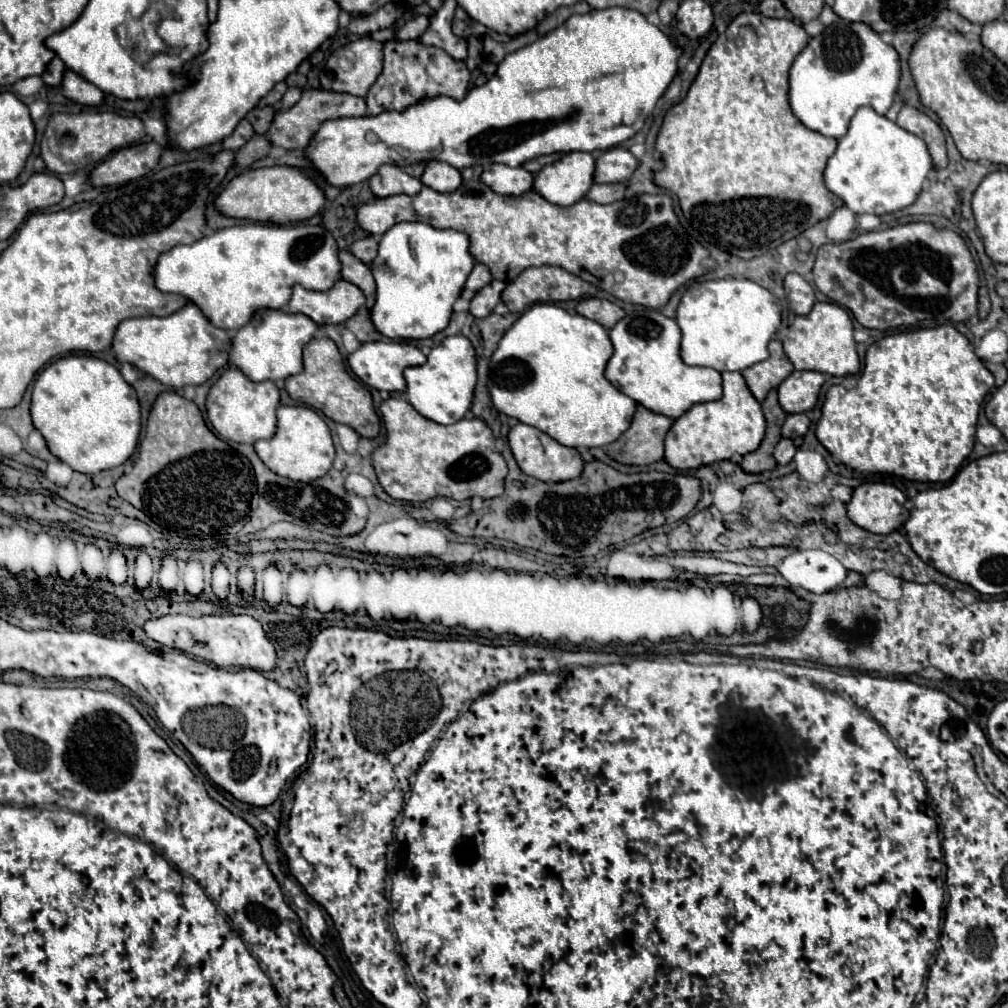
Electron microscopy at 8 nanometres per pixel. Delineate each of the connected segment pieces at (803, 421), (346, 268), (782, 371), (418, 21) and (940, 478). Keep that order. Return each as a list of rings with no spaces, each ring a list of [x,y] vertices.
[[[795,413],[795,415],[787,415],[785,423],[783,423],[783,429],[781,429],[781,435],[783,437],[789,437],[789,439],[797,439],[797,437],[803,437],[809,429],[809,419],[805,413]]]
[[[345,249],[339,251],[339,261],[341,261],[341,277],[351,281],[353,285],[357,285],[365,293],[367,307],[371,309],[375,303],[375,281],[373,281],[369,267]]]
[[[773,339],[769,343],[769,359],[761,361],[753,367],[747,367],[741,375],[749,387],[749,391],[753,393],[753,397],[757,401],[763,401],[765,395],[771,389],[777,389],[777,385],[793,371],[793,363],[787,359],[787,355],[783,353],[783,345],[781,341]]]
[[[415,15],[411,21],[407,21],[401,29],[397,29],[397,39],[417,39],[423,35],[423,31],[429,27],[429,19],[425,15]]]
[[[941,325],[933,329],[915,329],[905,333],[887,335],[881,343],[875,343],[865,353],[865,367],[855,383],[855,387],[831,387],[825,395],[825,403],[821,409],[821,419],[817,423],[817,439],[819,443],[841,463],[847,467],[859,471],[859,473],[893,473],[897,477],[905,477],[909,481],[931,481],[931,483],[945,483],[955,477],[961,463],[967,459],[967,455],[973,451],[975,445],[975,429],[977,429],[977,415],[981,409],[981,403],[985,395],[993,389],[993,375],[983,365],[983,361],[975,355],[971,343],[965,335],[961,335],[953,325]]]

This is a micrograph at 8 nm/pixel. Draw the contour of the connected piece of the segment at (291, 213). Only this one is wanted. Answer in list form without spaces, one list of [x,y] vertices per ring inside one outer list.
[[[263,167],[251,169],[231,179],[221,195],[215,197],[215,209],[233,219],[253,219],[267,223],[293,223],[313,217],[325,203],[321,189],[299,169],[293,167]]]

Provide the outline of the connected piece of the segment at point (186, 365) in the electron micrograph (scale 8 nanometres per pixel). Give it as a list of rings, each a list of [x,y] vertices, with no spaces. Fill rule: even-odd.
[[[187,303],[167,317],[151,315],[121,321],[113,337],[113,351],[117,361],[135,365],[167,387],[181,389],[185,385],[205,383],[217,369],[227,363],[229,335],[227,331],[213,327],[197,305]]]

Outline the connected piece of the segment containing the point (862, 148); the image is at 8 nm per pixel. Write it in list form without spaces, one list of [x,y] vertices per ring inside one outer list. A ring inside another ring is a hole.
[[[861,107],[861,109],[857,109],[857,113],[851,119],[847,135],[837,141],[837,151],[827,161],[823,181],[825,181],[825,187],[831,193],[835,193],[837,197],[841,197],[845,207],[849,207],[853,213],[887,215],[887,213],[895,213],[895,211],[905,209],[915,203],[915,199],[923,187],[923,181],[927,179],[927,173],[931,169],[933,169],[933,163],[931,163],[931,157],[929,157],[929,151],[927,151],[927,145],[923,143],[923,139],[901,129],[897,123],[889,121],[887,117],[877,115],[873,109]]]

